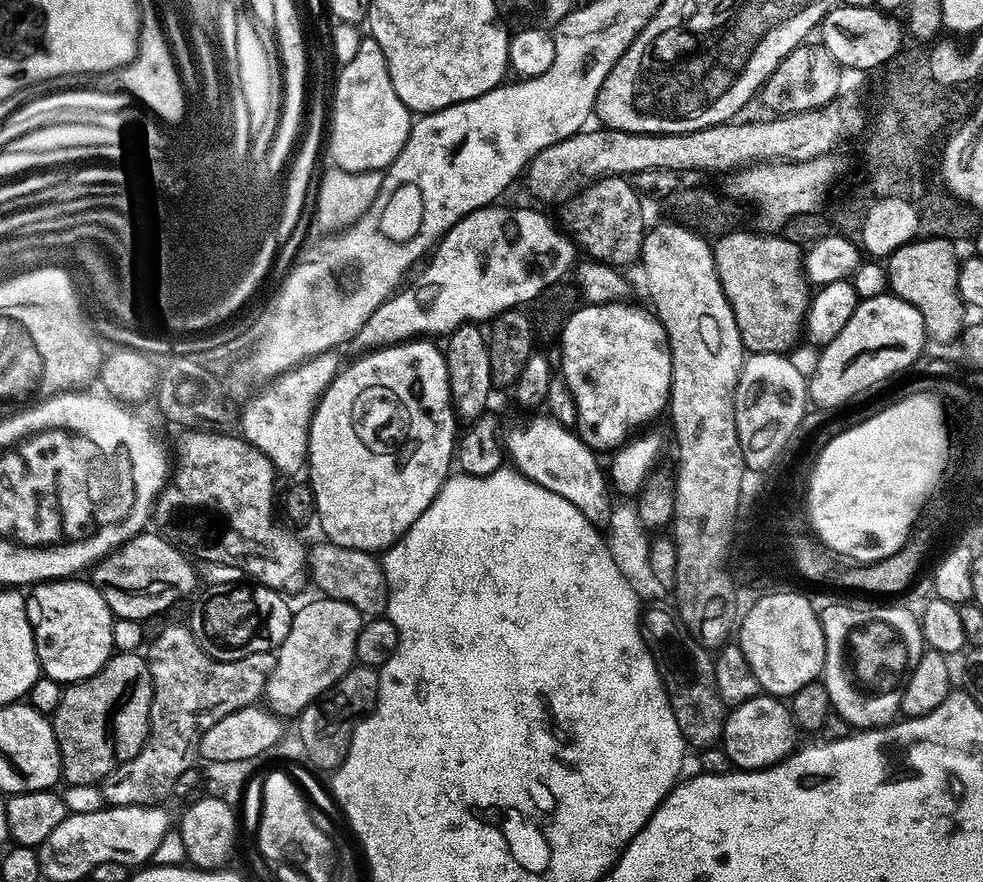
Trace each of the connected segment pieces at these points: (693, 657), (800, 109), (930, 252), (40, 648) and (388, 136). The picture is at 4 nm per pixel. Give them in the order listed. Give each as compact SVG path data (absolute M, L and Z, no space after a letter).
M654 606L658 608L643 609L640 618L640 633L650 650L652 657L656 659L656 669L660 671L660 677L664 683L664 688L668 691L668 701L674 710L674 718L678 718L678 726L682 730L685 741L699 750L712 745L723 737L724 722L726 719L726 705L723 698L718 694L718 682L714 678L714 666L716 661L713 653L705 648L683 624L680 623L675 611L660 608L664 606Z
M804 44L796 47L779 63L774 74L764 83L759 92L766 98L775 115L792 116L822 108L839 97L843 71L823 45Z
M937 236L916 238L904 244L886 260L888 286L891 295L902 298L922 314L925 333L940 344L959 341L966 327L966 305L960 297L958 274L961 257L956 257L957 245Z
M80 578L54 580L35 585L35 587L27 593L26 599L28 601L28 620L32 623L32 633L34 634L34 642L36 643L36 653L38 654L38 662L40 663L40 670L43 675L50 677L51 680L57 680L61 686L76 684L80 680L90 678L98 670L102 670L104 663L114 655L114 649L112 647L112 621L114 617L110 610L110 606L106 602L106 598L102 598L102 594L96 589L95 584L91 582L85 582L85 584L83 584L83 582L80 581Z
M361 39L358 54L339 71L336 93L330 96L330 131L326 136L326 152L332 155L331 163L347 172L361 174L387 170L394 158L398 158L414 116L394 91L382 46L374 39Z

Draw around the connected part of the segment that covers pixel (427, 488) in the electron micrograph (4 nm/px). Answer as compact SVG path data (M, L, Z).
M411 338L400 344L389 344L385 348L373 348L360 354L353 364L345 363L336 376L328 383L328 388L320 395L316 408L312 411L312 421L308 426L308 459L312 465L314 481L315 519L320 519L320 528L325 532L327 543L346 546L354 550L383 553L391 544L398 542L418 522L418 518L434 502L438 490L444 485L454 468L454 453L458 443L458 417L452 406L450 382L441 345L428 338Z

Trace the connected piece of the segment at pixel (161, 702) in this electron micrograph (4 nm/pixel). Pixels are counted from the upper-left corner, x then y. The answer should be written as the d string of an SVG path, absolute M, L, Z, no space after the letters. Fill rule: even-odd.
M183 623L172 624L169 628L164 628L156 637L151 640L147 645L148 652L146 651L146 659L148 661L148 669L152 675L152 705L150 706L150 722L148 723L148 737L142 746L142 750L138 750L138 754L134 754L134 758L130 758L126 762L122 762L122 766L118 766L114 771L109 774L104 781L102 781L102 791L104 793L105 801L109 805L116 805L118 807L128 807L131 804L149 804L159 805L169 799L172 787L174 786L174 778L178 778L185 770L190 770L200 756L200 740L206 734L206 730L210 730L210 726L214 722L222 722L222 718L226 714L230 714L234 710L242 710L246 706L257 703L265 695L268 679L270 674L276 666L275 651L263 652L262 654L250 654L241 660L215 660L210 654L206 654L202 650L202 646L198 646L198 642L194 638L191 628L185 626Z

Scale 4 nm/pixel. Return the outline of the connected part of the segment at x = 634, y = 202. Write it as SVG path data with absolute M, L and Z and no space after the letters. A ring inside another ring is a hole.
M610 176L595 181L580 196L579 209L572 226L576 230L577 243L591 255L593 261L612 267L626 268L640 259L644 245L644 210L641 195L635 185L625 177Z

